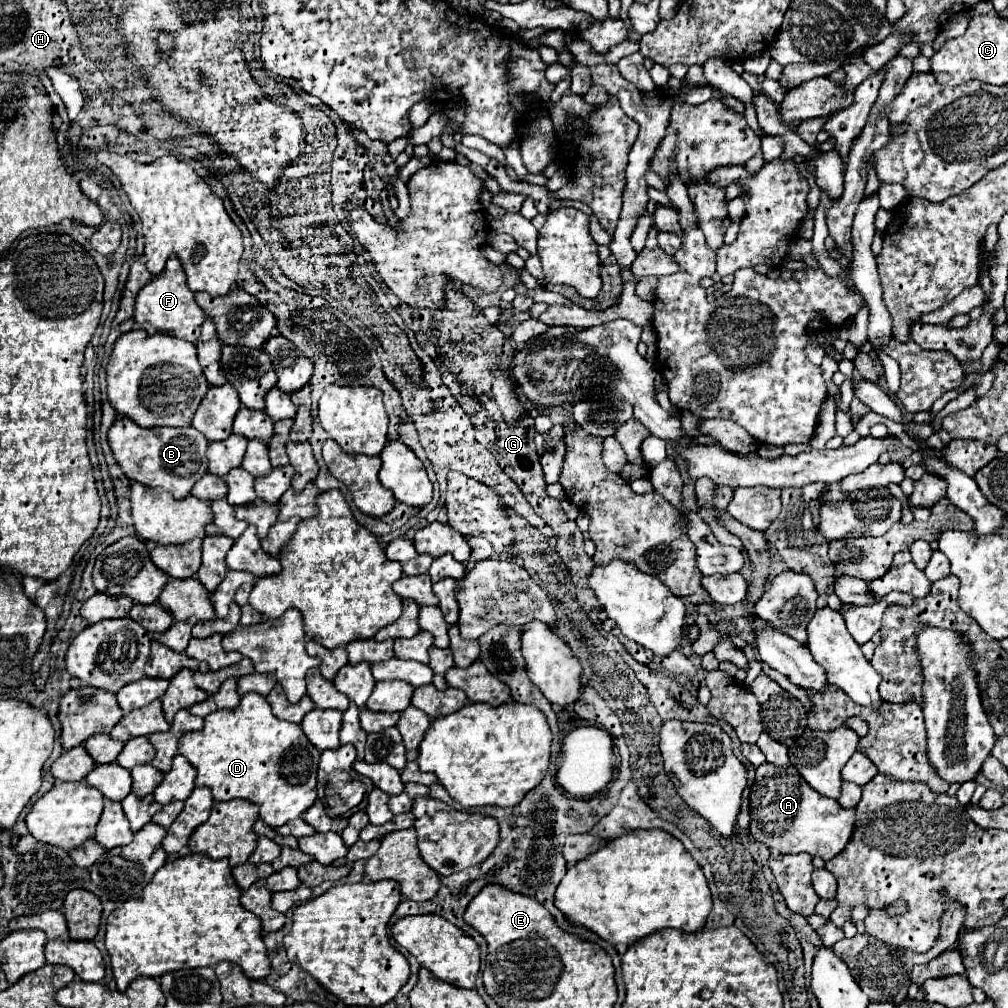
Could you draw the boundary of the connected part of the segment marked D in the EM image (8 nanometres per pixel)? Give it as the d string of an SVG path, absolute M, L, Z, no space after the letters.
M258 693L242 695L240 703L234 709L212 711L204 717L204 729L188 731L178 741L178 753L184 755L190 765L198 771L196 787L210 787L214 801L246 799L258 805L258 819L276 829L302 815L316 801L316 771L320 761L320 749L316 749L302 727L290 721L280 721L272 715L266 697Z

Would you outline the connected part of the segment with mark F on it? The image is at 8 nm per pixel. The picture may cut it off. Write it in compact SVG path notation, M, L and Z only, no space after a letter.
M170 255L164 271L160 275L156 275L152 279L152 283L144 285L138 291L136 303L134 303L134 321L138 323L138 327L142 327L150 333L166 333L166 335L180 337L180 339L186 339L190 343L196 343L196 339L200 335L200 325L202 325L204 319L206 319L206 315L196 305L194 293L186 287L184 269L182 269L178 257Z

